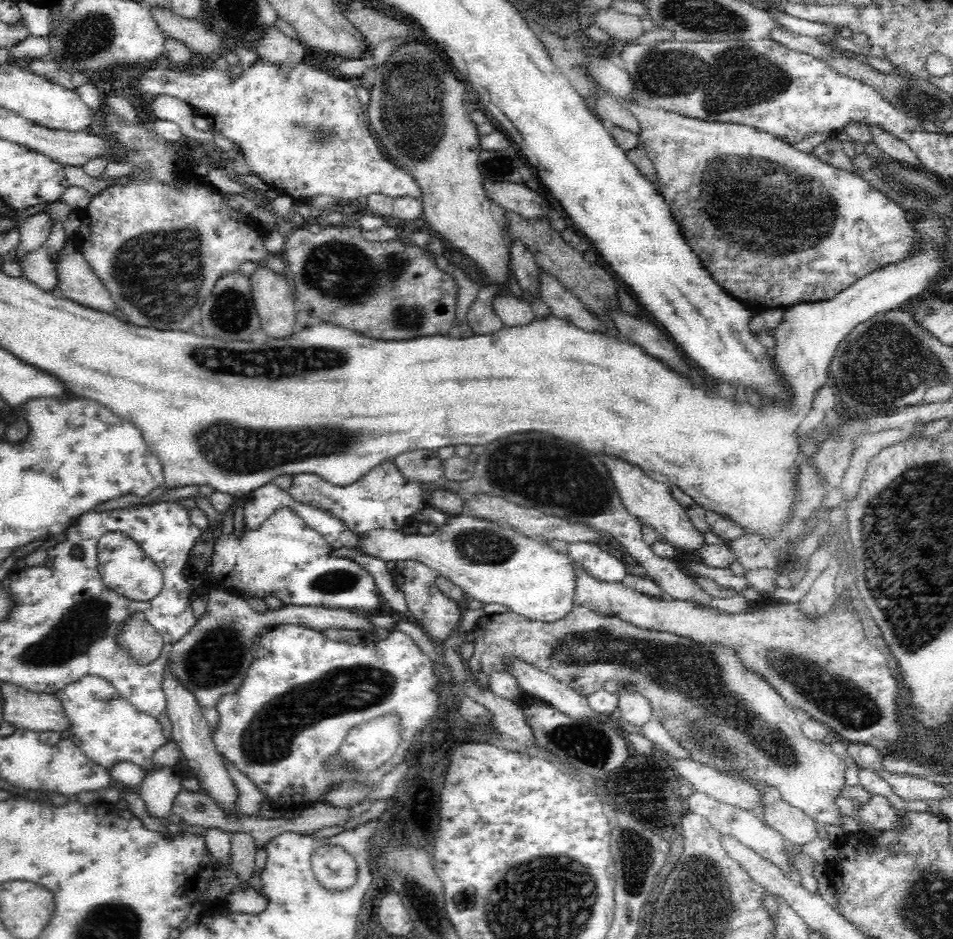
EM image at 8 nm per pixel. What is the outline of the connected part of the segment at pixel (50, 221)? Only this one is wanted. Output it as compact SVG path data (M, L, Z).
M40 208L29 213L29 217L20 226L20 243L16 246L16 260L22 253L36 250L49 243L49 234L56 219L51 212Z

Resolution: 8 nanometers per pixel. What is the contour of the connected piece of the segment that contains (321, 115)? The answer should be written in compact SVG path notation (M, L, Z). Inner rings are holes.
M163 53L162 57L154 62L148 70L145 70L142 74L138 74L136 80L137 81L132 85L132 88L134 88L136 92L140 92L142 96L151 95L152 98L154 98L154 96L159 94L168 94L188 103L191 108L193 108L193 111L198 112L198 116L202 116L202 118L208 120L210 127L212 127L212 131L218 132L232 143L238 145L241 154L248 162L247 168L250 168L253 174L258 175L258 177L264 180L264 182L271 188L275 187L279 190L284 190L286 195L290 196L293 200L305 201L308 198L318 195L330 196L336 199L336 202L343 199L362 200L371 194L377 193L384 194L384 196L393 199L408 196L422 200L420 186L416 182L416 179L413 178L413 175L405 168L400 167L398 164L390 160L390 155L384 146L382 146L380 139L374 137L370 125L366 123L366 116L364 115L366 107L358 101L356 89L354 89L354 86L350 81L332 76L316 67L311 67L305 61L300 62L300 64L294 66L294 68L288 68L287 66L278 66L257 59L250 68L242 72L240 77L230 81L230 69L226 70L226 72L220 72L219 70L216 70L215 67L204 68L201 71L179 70L178 67L172 64L172 62L169 62L169 59L166 58Z

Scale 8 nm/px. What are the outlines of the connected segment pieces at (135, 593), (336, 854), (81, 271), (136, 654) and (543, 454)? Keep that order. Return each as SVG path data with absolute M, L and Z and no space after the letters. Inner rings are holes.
M121 532L104 533L97 544L98 572L103 583L126 600L147 602L162 588L163 578L158 565L140 548L139 543Z
M319 846L311 856L314 875L330 890L346 890L354 886L356 865L353 855L339 846Z
M68 237L65 241L57 263L57 290L62 298L106 314L112 314L118 308L108 289L90 271L84 257L77 251L73 238Z
M136 612L122 620L116 630L116 647L124 651L134 665L147 665L157 659L162 646L162 638L142 613Z
M530 432L514 434L488 443L484 452L479 454L475 468L470 480L462 484L446 482L446 487L452 488L462 500L472 493L482 491L523 507L541 510L548 516L564 518L614 536L633 562L644 567L646 576L662 588L668 599L698 603L699 606L702 604L730 615L747 614L757 606L756 602L746 598L742 591L736 592L736 595L729 599L714 598L706 593L694 578L684 574L672 560L658 557L642 539L641 521L624 507L618 491L614 488L610 471L602 463L602 456L597 453L582 450L580 446L572 446L566 440L554 438L552 434ZM564 452L570 452L568 464L564 462Z

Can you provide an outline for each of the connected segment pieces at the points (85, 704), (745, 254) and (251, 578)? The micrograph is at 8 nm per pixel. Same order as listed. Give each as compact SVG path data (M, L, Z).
M83 675L78 681L56 689L53 695L62 703L72 721L68 740L84 756L109 771L120 762L131 762L149 770L154 754L167 744L158 719L131 705L121 697L113 683L101 675Z
M634 97L626 98L624 101L627 109L638 119L641 131L639 140L648 159L654 164L658 193L668 204L686 242L700 256L701 262L712 274L712 277L730 294L753 310L760 312L766 309L786 308L802 302L820 302L822 299L834 298L838 291L844 290L856 279L870 274L876 268L898 262L910 250L913 250L913 232L908 221L909 213L881 191L873 188L860 175L824 163L814 157L813 154L798 151L793 146L782 143L780 140L750 126L686 118L686 115L674 114L674 111L647 108Z
M282 508L274 512L257 529L240 531L240 534L221 533L214 539L212 556L204 566L203 583L215 586L232 596L247 600L264 600L266 596L276 596L282 606L308 606L326 608L345 608L362 612L372 612L378 608L380 598L373 577L362 566L348 557L334 556L334 547L312 530L293 510Z

